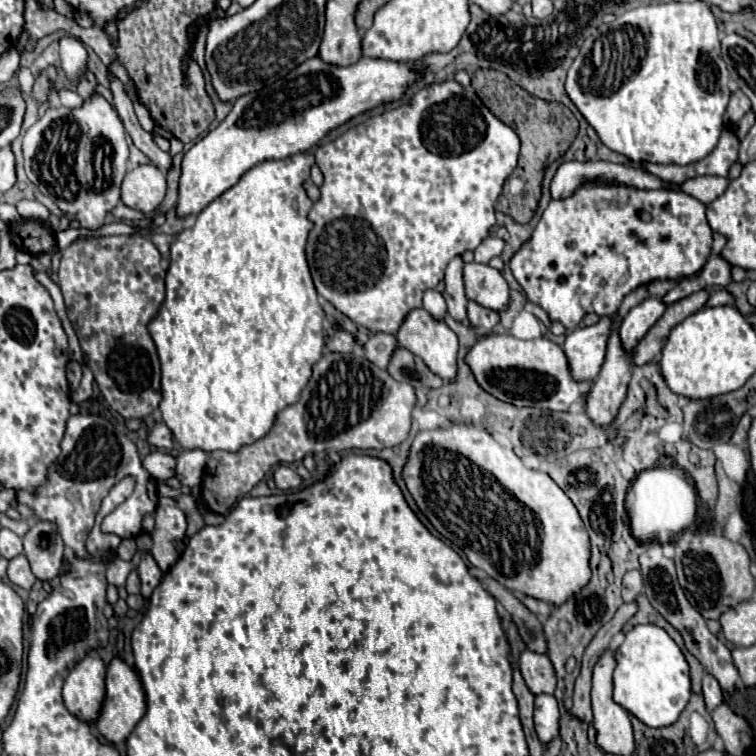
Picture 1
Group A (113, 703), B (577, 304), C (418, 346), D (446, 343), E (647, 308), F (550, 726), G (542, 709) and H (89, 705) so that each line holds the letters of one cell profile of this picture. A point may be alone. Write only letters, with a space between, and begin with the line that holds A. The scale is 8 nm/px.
A
B
C D
E
F G
H

